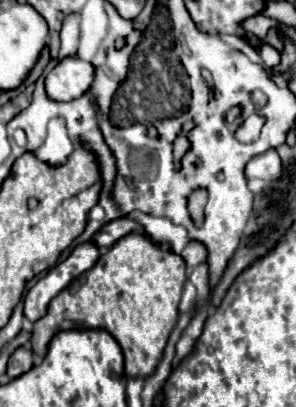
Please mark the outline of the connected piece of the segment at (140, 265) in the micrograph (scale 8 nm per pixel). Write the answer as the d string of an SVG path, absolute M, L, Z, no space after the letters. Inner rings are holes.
M136 232L128 234L122 240L118 240L114 246L110 246L108 252L104 252L100 256L98 264L84 274L82 284L74 294L64 290L50 302L46 316L42 316L40 320L34 322L32 340L30 340L32 342L32 352L38 354L40 358L44 358L46 352L48 352L50 340L60 330L84 330L84 328L106 330L120 344L120 348L124 352L124 358L128 358L126 376L128 378L148 378L156 370L156 366L162 358L164 346L168 342L168 336L170 336L172 328L176 326L178 302L180 302L180 296L182 296L184 280L186 280L186 264L180 256L176 256L170 250L156 248L142 234L136 234Z

